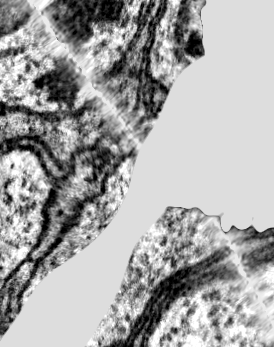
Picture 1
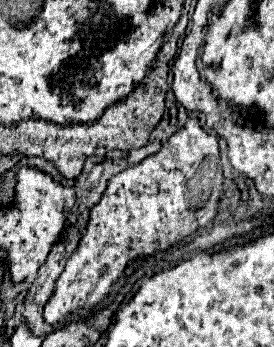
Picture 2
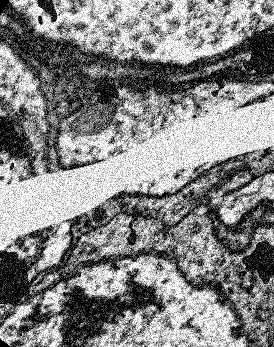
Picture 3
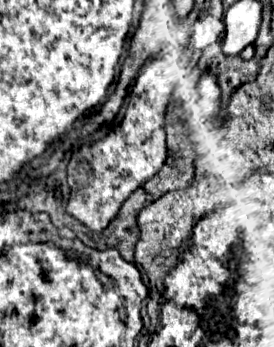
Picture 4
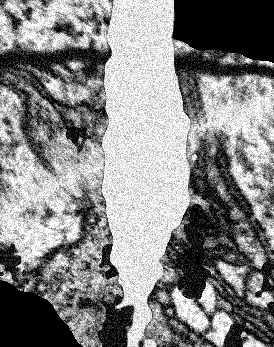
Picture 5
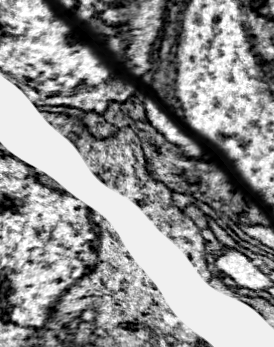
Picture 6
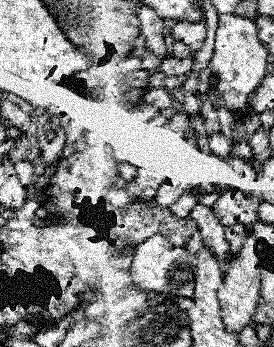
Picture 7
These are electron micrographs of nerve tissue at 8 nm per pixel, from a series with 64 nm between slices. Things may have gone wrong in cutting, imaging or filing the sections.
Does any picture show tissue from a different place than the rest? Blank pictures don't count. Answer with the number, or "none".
7

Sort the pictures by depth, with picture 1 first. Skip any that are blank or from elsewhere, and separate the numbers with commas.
1, 2, 3, 4, 5, 6

